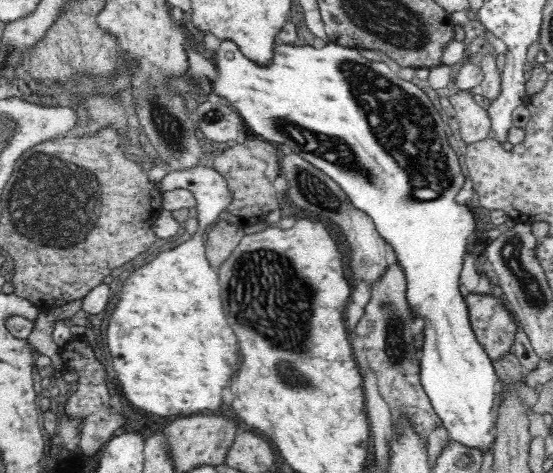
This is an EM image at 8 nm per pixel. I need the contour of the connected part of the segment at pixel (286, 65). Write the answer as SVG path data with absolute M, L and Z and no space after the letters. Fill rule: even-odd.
M329 42L329 43L328 43L328 44L326 44L326 43L319 43L319 44L317 44L317 45L313 45L313 46L310 46L310 45L306 45L306 47L304 47L304 45L300 45L300 47L298 47L298 45L294 45L294 43L292 43L292 45L288 45L288 44L286 44L286 43L282 43L282 45L278 45L278 51L274 51L274 63L272 63L272 62L270 62L270 65L268 65L268 66L266 66L266 67L258 67L258 63L250 63L250 59L246 59L246 57L244 57L244 55L242 55L242 53L240 53L240 51L238 51L238 47L234 47L234 43L220 43L220 47L218 47L218 51L216 51L216 53L214 53L214 57L212 57L212 61L214 61L214 67L216 67L216 75L215 75L215 79L214 79L214 80L208 80L208 81L210 81L210 83L208 83L208 86L210 86L210 87L220 87L220 89L210 89L210 91L208 91L208 92L209 92L209 93L208 93L208 94L206 94L206 95L205 95L205 96L206 96L206 97L207 97L207 96L208 96L208 97L212 97L212 95L214 95L214 96L215 96L215 97L224 97L224 99L226 99L226 101L228 101L228 104L229 104L229 105L230 105L230 106L231 106L231 107L232 107L232 108L233 108L233 109L234 109L234 110L235 110L235 111L236 111L236 112L237 112L237 113L238 113L238 114L239 114L239 115L240 115L240 116L241 116L241 118L242 118L242 119L243 119L243 121L244 121L244 123L246 123L246 124L247 124L247 126L248 126L248 127L249 127L249 128L250 128L250 129L251 129L251 130L252 130L252 131L253 131L253 132L254 132L254 133L255 133L255 135L258 135L258 137L259 137L259 138L260 138L260 139L264 139L264 140L266 140L266 141L267 141L267 142L271 142L271 143L272 143L272 144L273 144L273 145L276 145L276 146L279 146L279 147L280 147L280 146L281 146L281 145L283 145L283 144L286 144L286 143L288 143L288 147L290 147L290 149L291 149L291 150L292 150L292 152L294 152L294 153L295 153L295 154L298 154L298 155L299 155L299 156L300 156L300 157L301 157L301 158L302 158L302 159L304 159L304 160L306 160L306 161L308 161L308 162L310 162L310 163L311 163L311 164L312 164L312 166L314 166L314 167L316 167L316 168L318 168L318 169L320 169L320 170L321 170L321 171L322 171L322 172L323 172L323 173L324 173L324 174L325 174L325 175L328 175L328 177L330 177L330 179L332 179L332 180L333 180L333 181L334 181L334 182L335 182L335 183L336 183L336 184L337 184L337 185L338 185L338 186L339 186L339 187L340 187L340 188L341 188L341 189L342 189L342 190L344 190L344 193L346 193L346 195L347 195L347 196L348 196L348 199L349 199L349 200L350 200L350 201L351 201L351 202L352 202L352 203L353 203L353 204L354 204L354 207L356 207L356 208L358 208L358 209L360 209L360 211L364 211L364 213L367 213L367 214L368 214L368 216L370 216L370 217L371 217L371 218L372 218L372 219L373 219L373 222L374 222L374 223L375 223L375 226L376 226L376 229L377 229L377 230L378 230L378 233L379 233L379 234L380 234L380 236L382 236L382 239L384 239L384 240L385 240L385 241L386 241L386 245L387 245L387 244L388 244L388 245L390 245L390 246L391 246L391 247L392 247L392 250L393 250L393 251L394 251L394 254L395 254L395 256L396 256L396 263L398 263L398 264L400 264L400 266L401 266L401 268L402 268L402 271L404 271L404 272L405 272L405 278L406 278L406 300L408 300L408 303L409 303L409 305L410 305L410 306L412 306L412 307L413 307L413 310L414 310L414 311L415 311L415 312L417 312L417 314L418 314L418 315L419 315L419 316L421 316L421 317L422 317L422 319L424 319L424 320L425 320L425 321L426 321L426 324L425 324L425 336L426 336L426 339L425 339L425 342L424 342L424 343L422 343L422 359L421 359L421 362L420 362L420 363L418 363L418 364L420 364L420 381L421 381L421 382L422 382L422 387L423 387L423 388L424 388L424 391L425 391L425 392L426 392L426 395L427 395L427 396L428 396L428 397L429 397L429 400L430 400L430 401L431 401L431 404L432 404L432 405L433 405L433 408L434 408L434 409L435 409L435 410L436 410L436 415L438 415L438 417L439 417L439 418L440 418L440 421L441 421L441 423L442 423L442 424L443 424L443 426L444 426L444 427L445 427L445 428L446 428L446 429L447 429L447 432L448 432L448 433L449 433L449 436L450 436L450 437L451 437L451 439L453 439L453 440L454 440L454 441L455 441L455 442L458 442L458 443L462 443L462 445L463 445L463 446L468 446L468 447L471 447L471 449L476 449L476 450L480 450L480 451L481 451L481 453L482 453L482 454L483 454L483 455L484 455L484 453L485 453L485 452L486 452L486 451L487 451L487 450L488 450L488 449L489 449L489 448L490 448L490 447L493 447L493 443L494 443L494 439L495 439L495 436L494 436L494 429L495 429L495 426L496 426L496 414L495 414L495 412L494 412L494 411L493 411L493 410L494 410L494 403L495 403L495 402L496 402L496 397L497 397L497 392L496 392L496 390L497 390L497 388L496 388L496 387L498 387L498 383L497 383L497 382L498 382L498 381L499 381L499 380L500 380L500 379L499 379L499 376L498 376L498 375L497 375L497 372L496 372L496 371L495 371L495 367L494 367L494 366L493 366L493 360L491 360L491 359L490 359L490 356L489 356L489 355L488 355L488 354L487 354L487 353L486 353L486 350L485 350L485 349L484 349L484 348L483 348L483 345L482 345L482 344L481 344L481 343L480 343L480 342L479 342L479 341L478 341L478 340L477 340L477 337L476 337L476 336L475 336L475 333L474 333L474 332L473 332L473 329L472 329L472 327L471 327L471 324L470 324L470 321L471 321L471 320L470 320L470 316L469 316L469 311L468 311L468 306L467 306L467 303L466 303L466 302L465 302L465 297L464 297L464 296L463 296L463 295L462 295L462 293L461 293L461 292L460 292L460 285L461 285L461 283L460 283L460 280L459 280L459 277L460 277L460 274L461 274L461 269L462 269L462 268L463 268L463 263L464 263L464 256L465 256L465 254L466 254L466 253L468 253L468 252L469 252L469 251L468 251L468 248L469 248L469 246L470 246L470 245L473 245L473 248L474 248L474 245L475 245L475 244L476 244L476 242L477 242L477 241L478 241L478 238L477 238L477 236L476 236L476 232L477 232L477 231L478 231L478 230L476 230L476 224L475 224L475 220L474 220L474 213L473 213L473 210L472 210L472 209L471 209L471 208L470 208L470 207L469 207L469 206L468 206L468 203L459 203L459 202L456 202L456 200L455 200L455 199L456 199L456 195L458 195L458 192L459 192L459 191L460 191L460 190L461 190L461 189L462 189L462 188L463 188L463 187L464 187L464 185L465 185L465 183L466 183L466 178L465 178L465 176L464 176L464 173L463 173L463 172L462 172L462 168L460 168L460 160L459 160L459 158L458 158L458 155L457 155L457 154L456 154L456 152L454 152L454 149L453 149L453 148L452 148L452 147L451 147L451 146L450 146L450 144L449 144L449 143L448 143L448 140L447 140L447 139L446 139L446 123L444 123L444 121L442 121L442 117L440 117L440 113L438 113L438 111L436 111L436 109L434 109L434 105L432 105L432 101L430 101L430 99L429 99L429 97L428 97L428 95L426 95L426 93L424 93L424 91L422 91L422 90L421 90L421 88L420 88L420 87L419 87L419 86L415 86L415 85L414 85L414 84L412 84L412 82L410 82L410 81L409 81L409 79L408 79L408 78L407 78L407 77L406 77L406 76L405 76L405 75L401 75L401 76L397 76L397 75L396 75L396 74L394 74L394 71L392 71L392 69L390 69L390 67L388 67L388 65L387 65L387 64L386 64L386 63L383 63L383 62L380 62L380 61L370 61L370 59L367 59L367 58L366 58L366 57L363 57L363 55L362 55L362 54L360 54L360 51L359 51L359 50L357 50L357 49L356 49L356 48L348 48L348 47L345 47L345 46L340 46L340 45L336 45L336 44L334 44L334 43L331 43L331 42ZM372 75L374 75L374 77L378 77L378 79L380 79L380 81L382 81L382 83L386 83L386 105L372 105L372 103L374 103L374 97L372 97Z

